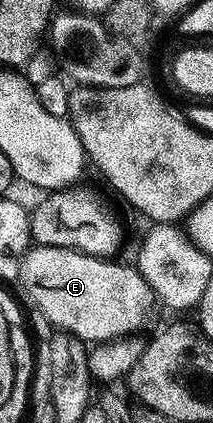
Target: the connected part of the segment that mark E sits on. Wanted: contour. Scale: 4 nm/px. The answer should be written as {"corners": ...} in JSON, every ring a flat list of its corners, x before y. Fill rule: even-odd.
{"corners":[[32,244,31,248,19,258,17,281,18,284,23,284,28,302,41,307,41,311,45,311,45,315,51,320,52,326,71,332,88,343,106,343,134,332,133,329,142,323,147,308,150,307,151,301,153,302,151,288,139,274,138,268,126,269,117,262,115,259,88,257,76,249]]}

